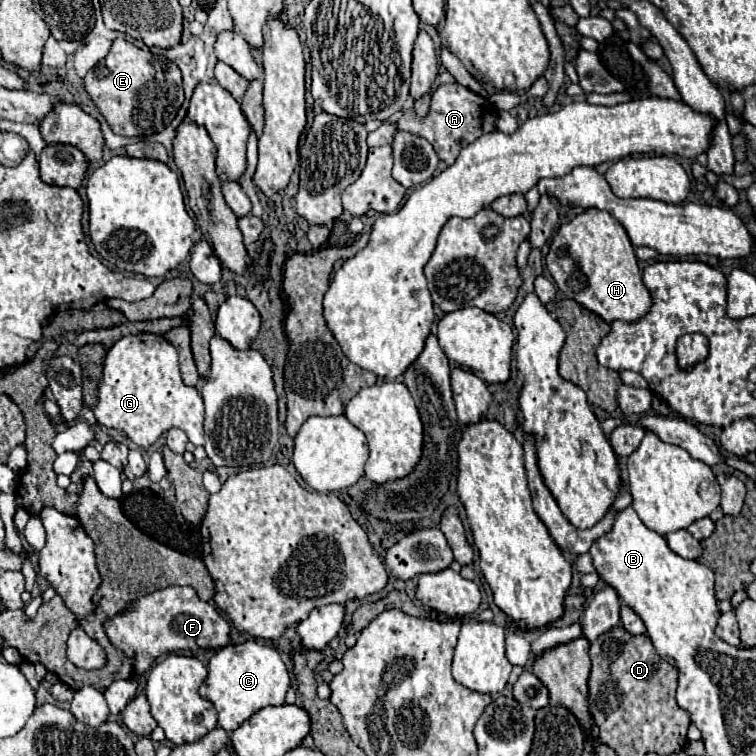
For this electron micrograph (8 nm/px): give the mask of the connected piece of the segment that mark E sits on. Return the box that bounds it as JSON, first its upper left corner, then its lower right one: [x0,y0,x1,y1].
[84,38,168,138]

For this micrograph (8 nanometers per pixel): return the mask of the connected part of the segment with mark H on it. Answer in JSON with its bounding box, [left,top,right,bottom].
[546,208,654,324]

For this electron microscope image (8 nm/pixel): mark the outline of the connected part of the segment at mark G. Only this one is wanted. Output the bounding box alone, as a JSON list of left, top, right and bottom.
[94,332,204,448]

